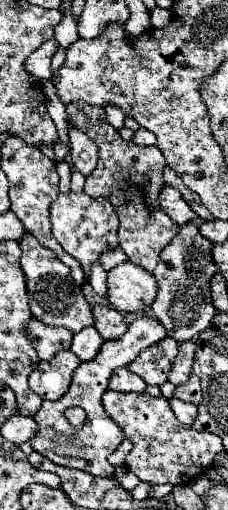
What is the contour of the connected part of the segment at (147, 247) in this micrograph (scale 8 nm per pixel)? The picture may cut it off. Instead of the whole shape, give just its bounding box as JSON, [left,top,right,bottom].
[66,102,178,272]

